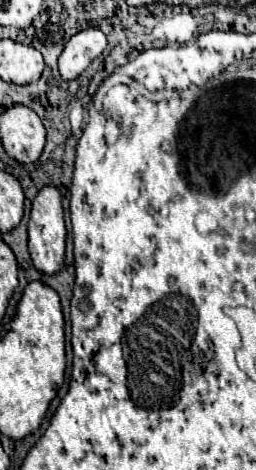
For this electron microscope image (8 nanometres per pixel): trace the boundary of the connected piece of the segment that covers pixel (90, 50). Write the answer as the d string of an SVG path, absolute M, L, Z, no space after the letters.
M88 28L74 34L58 58L58 70L62 80L64 82L76 80L90 66L90 62L102 54L104 48L106 36L98 28Z

